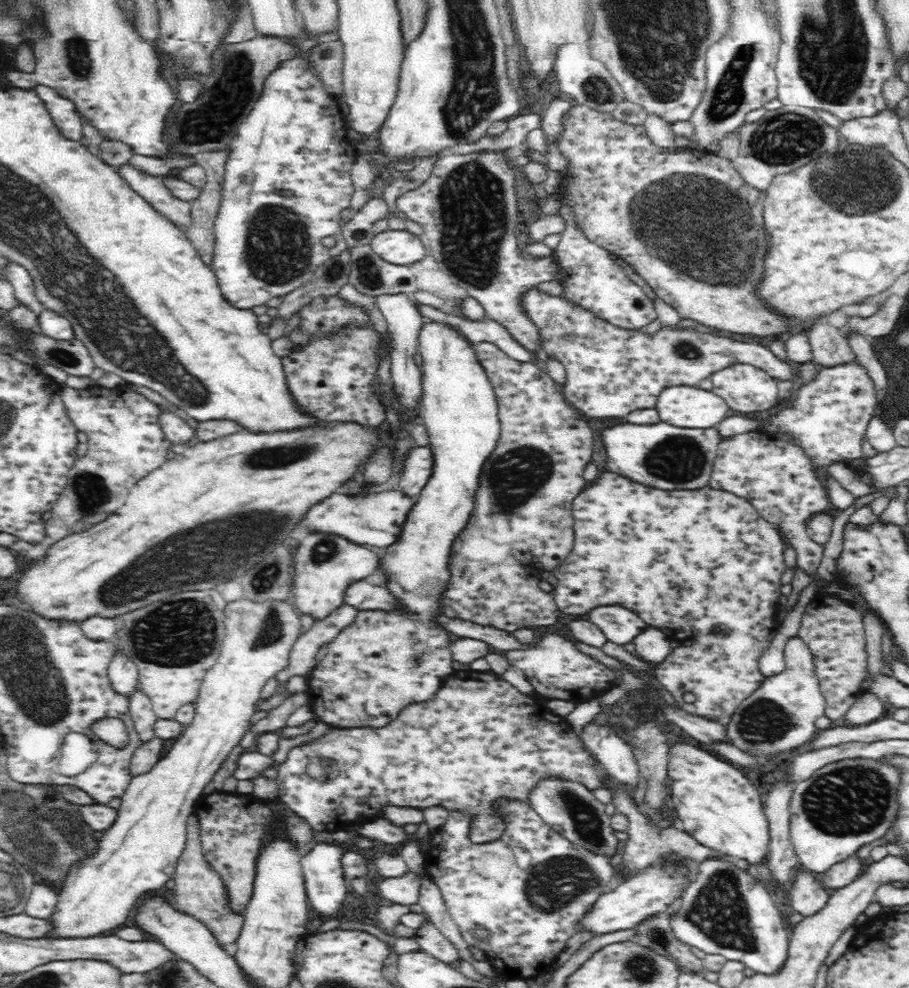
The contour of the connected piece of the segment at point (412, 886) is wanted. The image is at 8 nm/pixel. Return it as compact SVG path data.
M412 872L400 876L400 878L392 878L382 880L380 882L379 893L384 900L394 902L393 904L416 904L419 902L421 878Z

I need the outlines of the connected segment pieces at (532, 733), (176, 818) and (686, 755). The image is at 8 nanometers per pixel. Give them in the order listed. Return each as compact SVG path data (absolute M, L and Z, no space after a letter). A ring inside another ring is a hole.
M453 671L452 674L444 679L442 686L431 699L428 699L426 702L416 703L415 705L408 705L395 721L392 721L385 727L379 729L370 727L332 727L324 736L320 736L320 738L316 738L316 740L312 740L308 744L302 744L302 746L294 746L288 752L286 762L278 764L278 777L275 778L275 781L276 785L278 785L280 800L296 817L300 817L300 820L304 821L304 824L308 825L308 828L314 830L316 834L344 831L346 826L352 826L352 824L358 824L358 822L364 822L366 824L366 820L380 817L380 812L382 812L380 806L399 806L402 808L418 808L422 810L432 806L442 806L442 808L446 808L450 812L460 812L461 814L468 815L468 819L470 819L468 837L470 837L470 840L474 844L484 844L498 840L506 828L505 816L500 813L500 806L506 804L506 802L524 802L525 804L530 804L531 790L535 789L539 782L544 779L578 783L584 786L584 789L588 789L588 791L593 791L597 788L606 788L606 790L611 790L613 797L616 796L616 791L622 791L627 798L633 800L632 792L634 792L636 785L617 782L610 778L608 772L602 767L602 764L595 760L591 752L581 742L578 734L574 734L572 728L566 722L564 718L548 712L546 700L542 696L537 697L536 695L523 694L494 672Z
M244 596L235 602L227 602L226 610L222 615L224 615L224 634L223 640L220 642L220 654L214 663L212 668L208 668L204 672L204 678L200 681L200 688L198 688L198 694L196 694L196 700L192 704L194 707L194 714L192 720L189 724L183 726L182 733L176 739L174 739L174 744L170 746L170 750L166 752L166 756L161 758L161 760L149 771L144 774L140 774L130 780L128 788L124 790L124 794L121 797L122 804L117 810L117 817L114 824L108 830L103 831L102 836L99 838L99 849L87 859L72 865L70 869L70 874L68 878L64 880L64 884L57 888L57 905L54 914L50 916L51 923L55 925L53 933L48 935L48 938L88 938L88 936L98 936L109 931L114 931L126 922L130 910L134 908L136 900L140 897L142 892L146 890L154 890L157 888L164 887L165 884L172 879L174 870L176 866L176 860L180 858L182 850L185 847L186 840L186 820L188 820L188 815L194 811L196 802L203 797L202 790L206 784L210 783L214 776L219 772L219 769L223 766L223 763L228 759L228 756L232 753L235 747L239 747L240 740L244 737L247 730L249 730L250 721L252 716L257 711L255 709L256 702L261 699L260 692L264 685L270 678L274 677L274 674L279 670L282 670L286 664L288 664L288 652L296 639L299 637L301 632L301 622L299 620L299 613L297 612L294 604L289 600L258 600L254 602Z
M677 743L669 748L667 775L672 779L672 784L670 786L670 806L677 813L679 824L686 832L688 832L688 834L691 834L702 846L714 849L720 855L729 856L732 860L745 860L748 864L759 864L758 866L765 862L769 854L770 837L769 822L763 808L763 794L756 786L754 786L754 784L752 784L743 771L740 769L737 770L735 764L723 762L722 760L719 760L719 758L712 756L712 754L697 748L696 746Z

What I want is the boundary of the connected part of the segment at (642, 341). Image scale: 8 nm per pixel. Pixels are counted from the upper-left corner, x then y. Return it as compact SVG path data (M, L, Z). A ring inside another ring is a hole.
M536 286L531 287L528 291L525 291L520 298L520 309L524 311L525 318L529 319L529 322L533 323L533 326L536 326L537 333L539 334L538 343L540 345L541 350L541 358L550 358L556 359L564 365L564 370L566 371L566 382L562 386L562 394L565 396L565 400L569 405L571 405L574 409L578 409L578 412L582 412L586 418L590 418L590 420L610 420L610 418L624 418L626 414L630 414L632 411L640 410L644 408L654 408L656 406L656 398L658 398L658 394L662 392L665 388L669 386L696 386L696 384L700 383L700 380L704 380L704 378L709 378L711 374L714 372L718 372L722 369L727 369L729 366L735 364L749 364L756 368L762 369L766 371L770 376L773 376L775 379L780 380L793 380L793 375L795 374L792 371L792 364L790 364L787 360L780 360L768 347L761 345L758 342L746 342L745 340L736 340L729 337L724 337L718 334L712 333L702 333L702 331L696 331L696 329L692 327L680 327L678 325L671 326L663 326L660 328L656 334L642 334L638 330L627 330L619 328L618 326L614 326L611 323L604 321L603 319L598 318L592 311L586 310L584 307L566 299L563 296L550 296L550 294L546 294Z

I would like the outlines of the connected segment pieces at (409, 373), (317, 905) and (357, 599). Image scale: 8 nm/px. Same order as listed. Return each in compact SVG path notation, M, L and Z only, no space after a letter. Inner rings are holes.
M404 293L382 294L376 296L375 299L388 325L388 358L390 359L392 380L394 381L396 393L398 393L398 399L407 408L417 408L422 395L422 385L421 368L414 361L414 354L418 353L418 337L422 326L426 323L426 319L419 311L413 296L408 296Z
M313 843L301 858L301 868L304 876L304 891L306 891L306 901L311 916L326 918L335 917L336 912L349 892L347 880L344 879L342 868L340 867L340 856L347 850L352 851L354 845L349 849L334 843Z
M364 579L354 582L346 588L343 604L350 605L360 610L392 610L396 597L388 593L386 587L372 585Z

